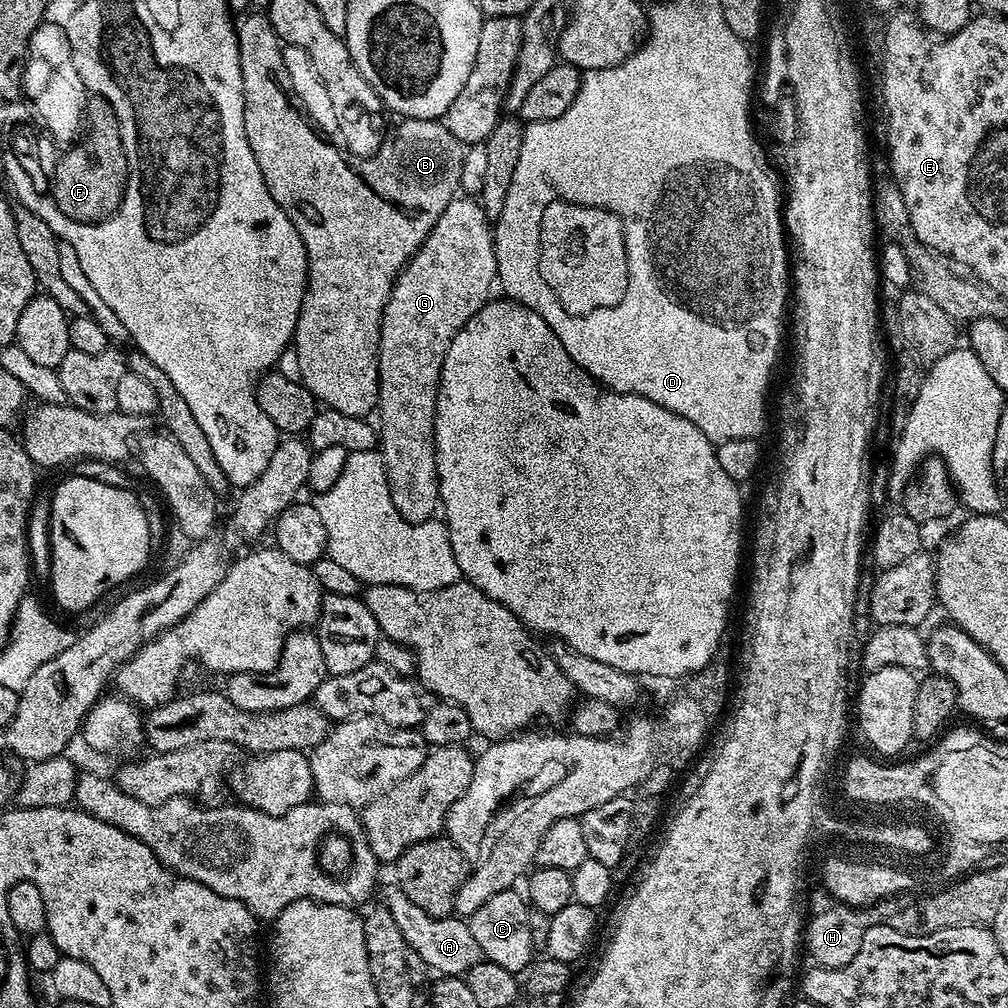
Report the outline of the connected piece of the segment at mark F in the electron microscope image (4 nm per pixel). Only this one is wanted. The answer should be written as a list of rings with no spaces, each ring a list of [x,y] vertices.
[[[91,95],[85,104],[84,119],[81,138],[54,163],[49,195],[64,217],[79,224],[97,224],[119,208],[122,197],[118,192],[124,192],[129,171],[113,107],[100,96]]]

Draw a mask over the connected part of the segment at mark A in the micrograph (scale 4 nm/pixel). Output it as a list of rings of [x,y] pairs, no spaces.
[[[391,887],[385,890],[383,903],[390,910],[394,922],[398,922],[398,930],[402,930],[402,938],[408,943],[409,949],[417,951],[433,973],[440,976],[463,977],[474,966],[480,964],[482,959],[480,947],[463,919],[426,914],[422,906],[414,906],[414,902],[406,898],[401,888]]]

